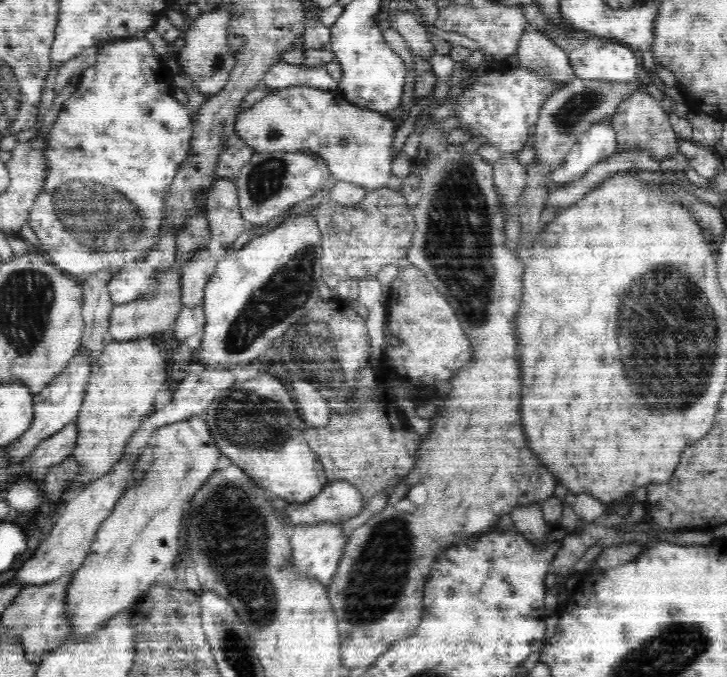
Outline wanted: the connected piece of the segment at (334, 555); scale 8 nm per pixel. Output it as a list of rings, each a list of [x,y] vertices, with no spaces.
[[[318,522],[294,527],[290,542],[298,554],[298,566],[310,566],[322,584],[329,586],[343,556],[346,538],[342,534],[343,522]]]

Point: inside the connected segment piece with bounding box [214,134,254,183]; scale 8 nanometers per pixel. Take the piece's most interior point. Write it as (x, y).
(232, 160)

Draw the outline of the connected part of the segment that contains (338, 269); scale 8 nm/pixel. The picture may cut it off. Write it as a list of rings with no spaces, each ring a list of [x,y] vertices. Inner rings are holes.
[[[387,186],[367,191],[356,207],[323,201],[314,214],[322,235],[322,280],[333,290],[347,278],[376,276],[386,264],[406,257],[412,244],[415,218],[408,201],[401,191]]]

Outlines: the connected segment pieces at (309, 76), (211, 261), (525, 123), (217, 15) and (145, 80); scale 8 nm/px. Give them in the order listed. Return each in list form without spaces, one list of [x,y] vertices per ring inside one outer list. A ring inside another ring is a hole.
[[[277,62],[263,78],[263,85],[272,89],[286,89],[293,86],[310,86],[328,91],[336,89],[339,81],[334,80],[322,67],[302,67],[301,65]]]
[[[208,249],[186,260],[180,278],[182,302],[185,306],[194,307],[203,304],[205,288],[216,270],[217,262]]]
[[[524,67],[494,68],[481,77],[478,77],[467,89],[464,89],[456,99],[454,115],[458,118],[459,128],[464,128],[470,132],[470,136],[484,136],[487,144],[496,146],[501,154],[512,154],[521,151],[532,138],[534,126],[540,115],[541,107],[546,103],[546,98],[554,92],[563,88],[562,83],[556,83],[554,79],[536,73]]]
[[[224,9],[212,13],[201,13],[200,17],[192,19],[185,32],[185,38],[182,39],[186,42],[186,46],[180,52],[182,70],[190,76],[194,86],[206,96],[216,95],[222,90],[235,65],[228,42],[230,34],[227,34],[229,16]]]
[[[145,38],[116,40],[99,48],[95,64],[80,75],[75,92],[50,129],[45,154],[48,174],[27,223],[39,239],[37,252],[81,283],[102,267],[114,265],[121,272],[126,265],[146,261],[157,243],[163,199],[179,164],[189,153],[193,135],[187,106],[172,97],[173,74]]]

